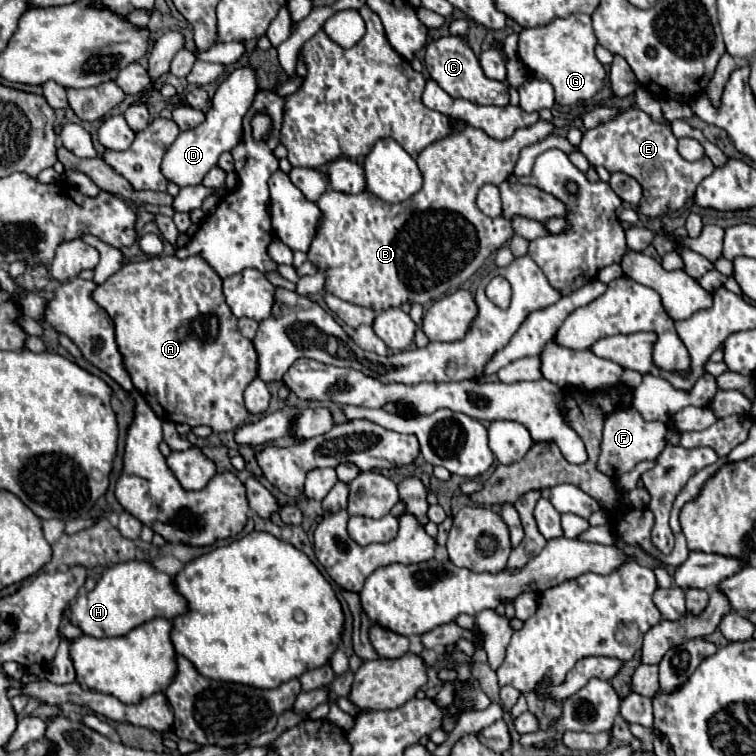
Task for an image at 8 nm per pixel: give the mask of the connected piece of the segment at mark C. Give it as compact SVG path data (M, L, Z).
M441 36L433 40L427 46L425 52L425 66L431 78L451 96L451 98L463 98L473 104L493 104L493 106L505 106L509 104L509 86L499 80L491 80L485 76L477 54L469 46L467 38L463 36Z

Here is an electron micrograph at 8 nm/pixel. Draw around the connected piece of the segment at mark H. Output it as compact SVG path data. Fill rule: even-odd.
M121 562L105 570L91 592L81 592L75 602L71 602L63 616L69 618L71 624L79 626L83 634L105 638L105 636L125 636L129 630L141 626L153 618L173 620L175 616L185 612L185 598L175 592L173 578L155 570L149 562Z

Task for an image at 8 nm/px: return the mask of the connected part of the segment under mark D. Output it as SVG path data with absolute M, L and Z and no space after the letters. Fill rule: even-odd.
M239 66L235 68L215 90L215 96L211 98L211 106L205 112L205 120L191 128L185 130L177 136L177 140L171 144L171 148L167 150L163 164L161 164L161 172L175 184L179 184L181 188L185 186L195 186L201 184L203 176L217 166L217 158L231 150L239 140L241 140L241 120L247 114L255 94L259 90L257 84L257 68L251 66Z

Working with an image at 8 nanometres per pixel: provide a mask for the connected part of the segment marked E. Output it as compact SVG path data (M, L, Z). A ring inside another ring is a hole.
M629 108L621 112L617 118L613 118L613 122L605 122L597 128L587 130L579 146L573 146L565 136L549 134L545 140L521 150L513 174L515 176L529 174L535 158L549 148L559 148L565 154L581 152L591 166L603 166L609 172L623 172L633 176L643 186L645 194L643 200L639 202L639 208L647 216L661 216L667 210L681 208L687 202L687 198L695 194L699 182L713 172L713 164L709 162L709 158L701 158L695 162L683 160L677 152L677 138L671 132L671 124L655 122L649 114L637 108Z

